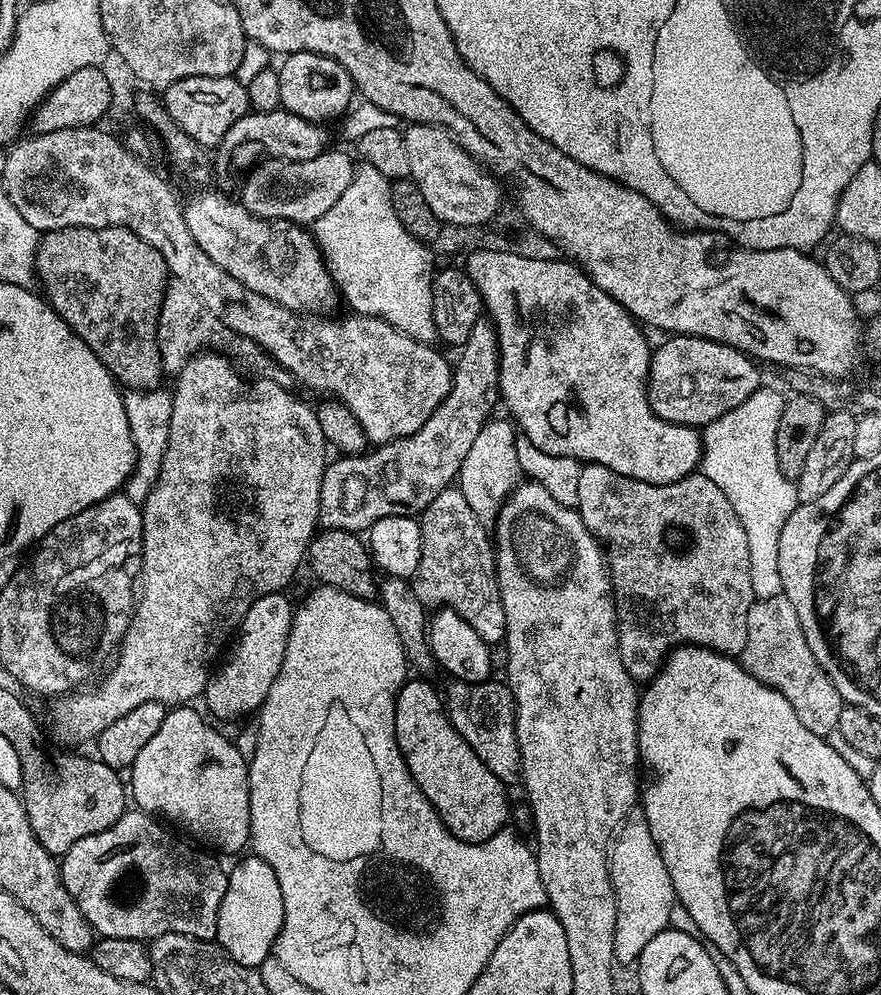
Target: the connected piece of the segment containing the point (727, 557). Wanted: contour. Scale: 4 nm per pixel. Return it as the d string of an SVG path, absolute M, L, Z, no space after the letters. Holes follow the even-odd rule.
M584 464L582 474L578 477L578 511L582 522L591 530L593 536L600 541L608 561L608 576L612 579L612 599L616 602L616 633L620 643L622 662L626 670L637 682L647 682L660 670L660 665L668 658L668 653L681 644L696 644L700 648L709 648L715 652L722 652L725 656L739 657L746 646L746 614L750 614L750 606L756 599L752 583L750 582L750 546L746 542L746 530L734 514L734 506L730 506L730 498L710 482L702 474L683 476L678 482L669 484L651 484L634 478L626 478L614 470L601 464ZM679 530L689 540L685 552L676 552L675 547L668 543L668 533Z

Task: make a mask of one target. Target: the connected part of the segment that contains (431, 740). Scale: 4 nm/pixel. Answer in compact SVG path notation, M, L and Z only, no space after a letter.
M415 678L405 680L400 693L396 696L394 730L400 753L414 782L422 790L422 794L426 794L426 798L434 806L434 810L440 815L444 825L459 840L464 840L467 844L482 844L509 823L510 805L508 806L508 796L504 793L507 792L506 786L480 761L478 754L470 750L466 738L462 738L462 734L454 730L438 688L436 692L434 685L424 681L427 679L416 679L420 680L415 680Z

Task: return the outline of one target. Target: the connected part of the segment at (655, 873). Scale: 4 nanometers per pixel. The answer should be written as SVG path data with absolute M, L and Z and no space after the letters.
M637 806L628 812L627 818L618 829L618 835L610 848L610 871L612 873L612 889L616 895L616 929L614 930L614 954L622 965L635 965L640 959L642 950L646 950L650 938L663 932L670 922L670 910L677 904L676 891L670 882L670 874L666 870L666 862L662 862L662 854L654 842L654 834L650 834L650 826L646 822L643 807Z

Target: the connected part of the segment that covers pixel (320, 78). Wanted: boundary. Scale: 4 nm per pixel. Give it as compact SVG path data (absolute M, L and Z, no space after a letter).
M293 52L285 55L283 60L284 65L279 65L278 71L282 86L280 102L285 112L293 112L307 120L329 122L349 111L353 103L354 85L350 74L346 74L338 61L317 52Z

